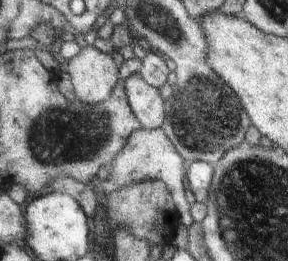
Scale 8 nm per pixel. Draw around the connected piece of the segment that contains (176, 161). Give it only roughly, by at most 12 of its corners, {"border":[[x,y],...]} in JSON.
{"border":[[141,128],[109,167],[126,188],[145,180],[166,183],[181,212],[185,161],[164,128]]}

